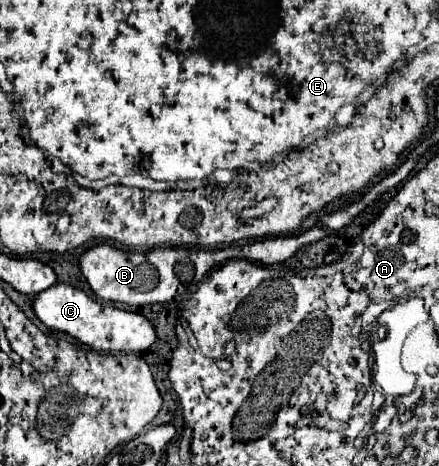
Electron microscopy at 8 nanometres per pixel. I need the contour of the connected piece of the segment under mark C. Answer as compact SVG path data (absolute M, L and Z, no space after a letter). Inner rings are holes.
M54 284L48 290L36 294L32 300L32 308L40 322L50 330L66 332L82 344L88 344L90 348L100 352L140 354L148 350L156 340L152 324L142 314L120 310L114 306L102 306L100 302L86 296L82 290L72 288L68 284Z

